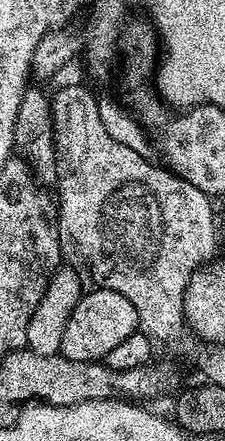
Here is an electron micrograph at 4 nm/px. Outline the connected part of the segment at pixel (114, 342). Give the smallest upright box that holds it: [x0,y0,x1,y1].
[60,287,140,363]

